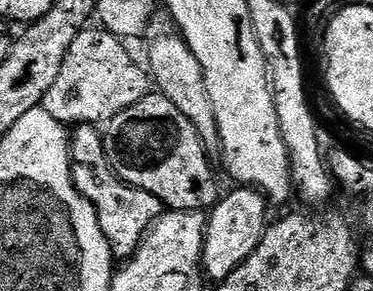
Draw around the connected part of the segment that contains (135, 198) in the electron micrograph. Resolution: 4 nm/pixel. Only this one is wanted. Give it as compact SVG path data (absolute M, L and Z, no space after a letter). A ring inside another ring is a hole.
M80 124L71 131L70 153L72 183L76 185L77 192L94 208L98 224L102 228L102 236L106 236L112 249L113 259L131 258L148 229L160 219L166 208L158 200L158 196L150 196L150 192L142 192L128 185L113 172L104 147L104 135L95 125Z

